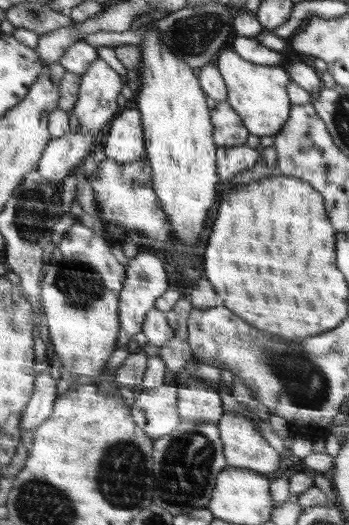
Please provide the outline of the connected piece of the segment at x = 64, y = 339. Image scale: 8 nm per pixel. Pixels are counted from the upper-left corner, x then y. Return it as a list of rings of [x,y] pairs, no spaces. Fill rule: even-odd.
[[[79,220],[73,224],[63,239],[56,244],[43,278],[42,301],[46,314],[46,339],[53,345],[53,351],[63,364],[63,371],[74,373],[75,376],[101,376],[107,360],[117,342],[119,334],[119,318],[117,318],[117,302],[119,292],[126,280],[126,267],[121,265],[111,253],[110,242],[99,236]]]

